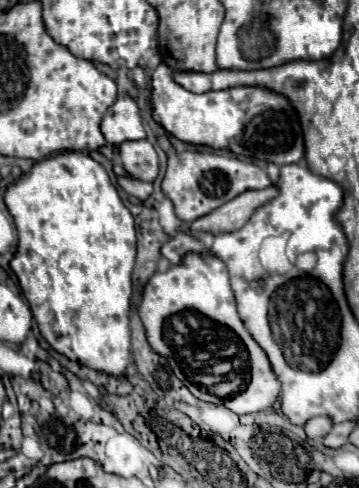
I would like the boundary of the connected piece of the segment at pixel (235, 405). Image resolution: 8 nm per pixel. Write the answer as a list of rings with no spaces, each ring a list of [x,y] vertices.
[[[214,253],[184,255],[182,263],[168,273],[156,273],[144,287],[142,303],[138,307],[140,321],[146,329],[148,345],[154,353],[166,357],[172,373],[184,383],[184,387],[202,401],[218,403],[234,413],[264,411],[274,405],[280,395],[280,383],[270,369],[270,361],[260,345],[246,331],[236,311],[236,299],[230,289],[230,279],[224,263]]]

